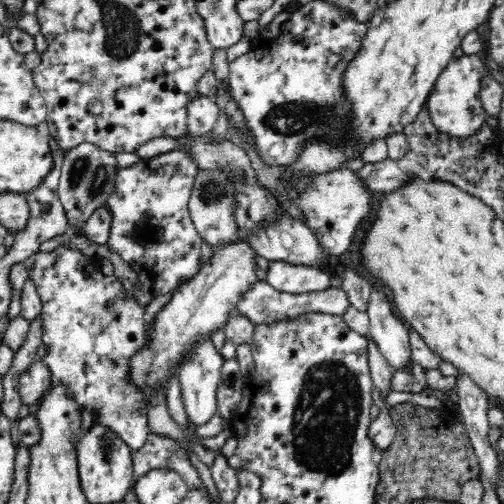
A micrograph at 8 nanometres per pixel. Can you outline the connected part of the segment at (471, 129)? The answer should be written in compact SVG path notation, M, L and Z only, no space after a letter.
M476 55L452 58L447 68L440 73L435 89L427 102L431 122L440 132L461 141L475 137L479 133L486 119L490 118L480 98L479 78L482 78L484 73L490 73L490 68Z

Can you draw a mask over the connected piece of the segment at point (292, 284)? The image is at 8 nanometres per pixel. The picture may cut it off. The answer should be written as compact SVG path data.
M269 262L266 281L270 286L291 295L324 292L332 288L332 278L318 267Z

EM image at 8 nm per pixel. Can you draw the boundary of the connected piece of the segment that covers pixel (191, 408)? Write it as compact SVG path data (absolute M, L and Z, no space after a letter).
M205 341L188 362L180 366L178 374L181 386L181 399L187 412L188 418L194 426L204 426L210 422L218 410L218 397L216 397L220 384L221 368L225 359L213 345L213 342Z

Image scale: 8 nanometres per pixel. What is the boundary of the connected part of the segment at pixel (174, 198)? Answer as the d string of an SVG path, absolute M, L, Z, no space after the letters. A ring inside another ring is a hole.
M176 149L172 152L168 152L166 154L159 154L158 156L147 158L144 160L138 161L136 164L132 166L118 168L118 172L116 172L116 184L114 184L113 192L108 196L108 200L106 201L105 207L108 209L109 216L111 217L110 228L109 228L109 237L105 242L106 246L108 246L108 250L110 252L114 252L114 254L120 255L120 257L128 262L132 267L132 270L136 272L136 276L138 276L138 280L136 280L136 284L132 286L132 290L125 290L125 296L131 296L142 308L146 309L150 304L152 304L152 300L156 300L158 296L164 296L164 294L170 294L180 282L184 282L184 279L187 279L189 275L193 275L198 267L201 265L200 261L202 260L202 252L201 246L203 243L203 238L200 233L198 233L198 229L194 226L190 211L189 211L189 198L191 195L192 183L198 172L198 161L194 157L192 157L192 149Z

